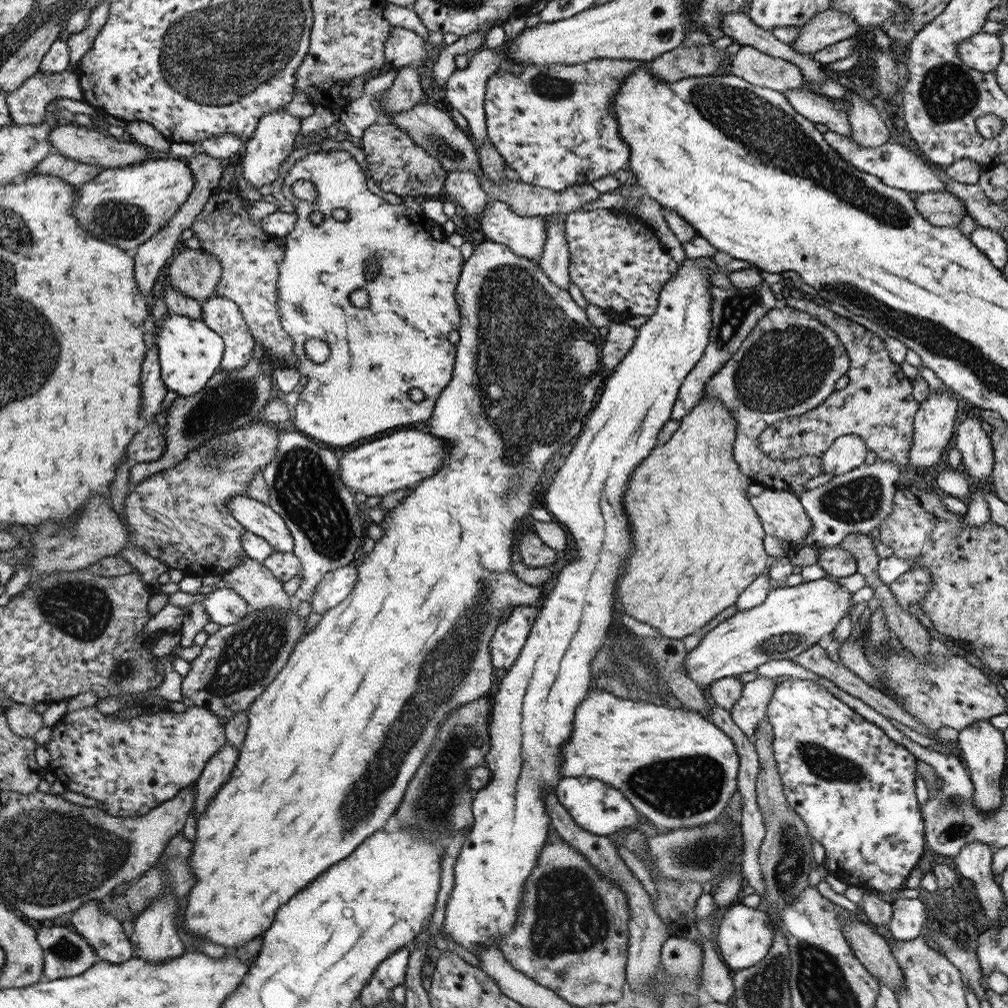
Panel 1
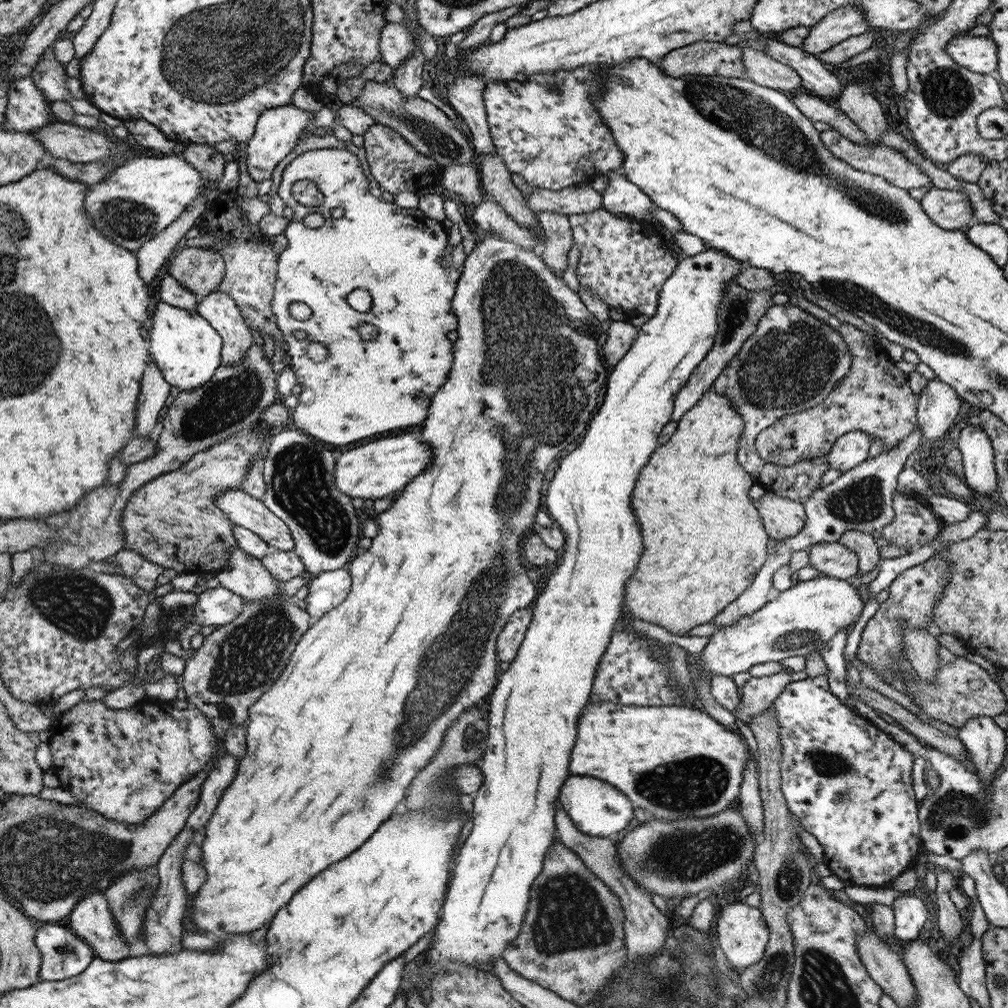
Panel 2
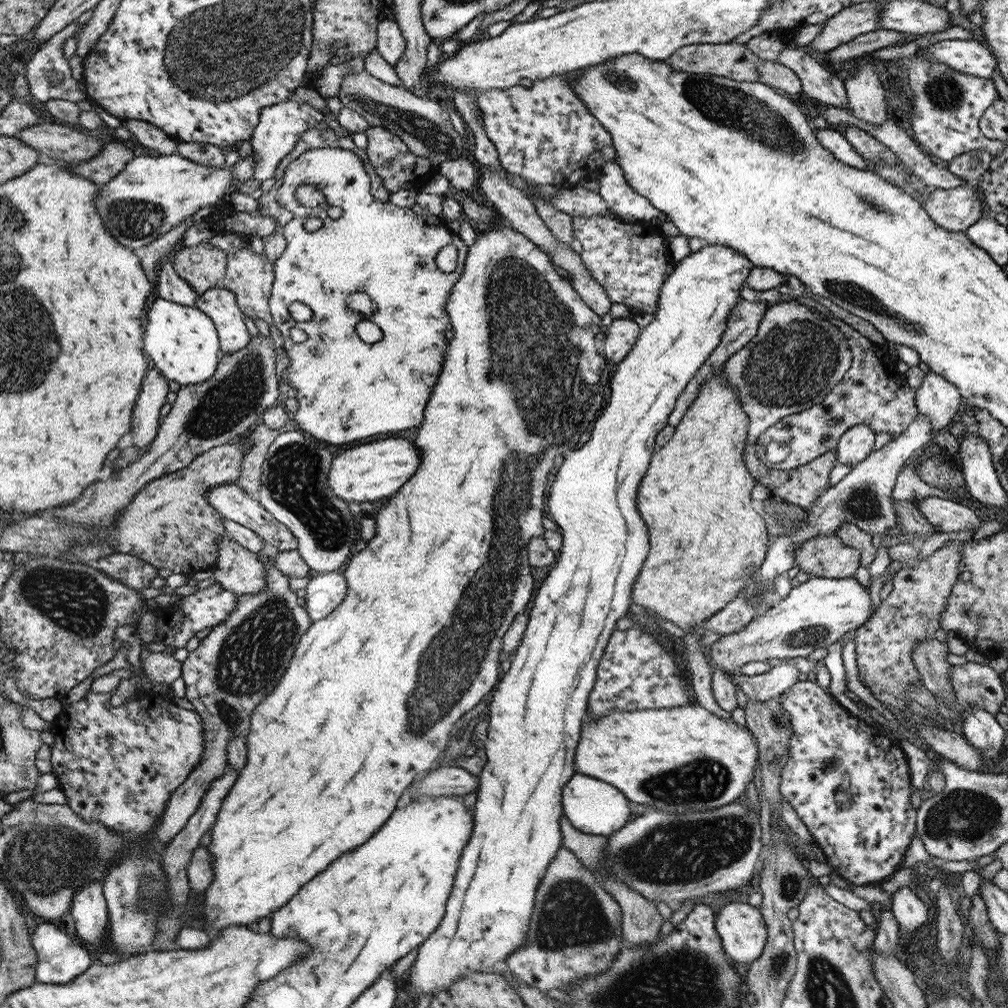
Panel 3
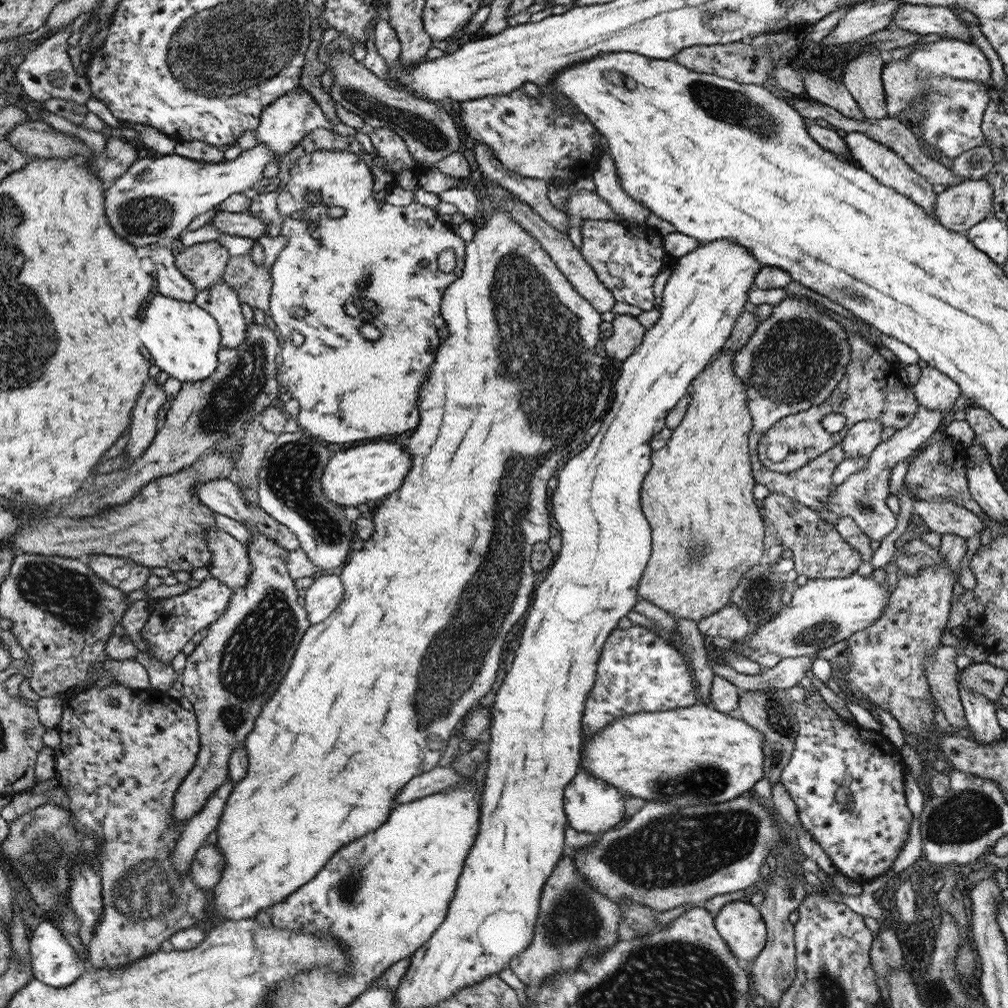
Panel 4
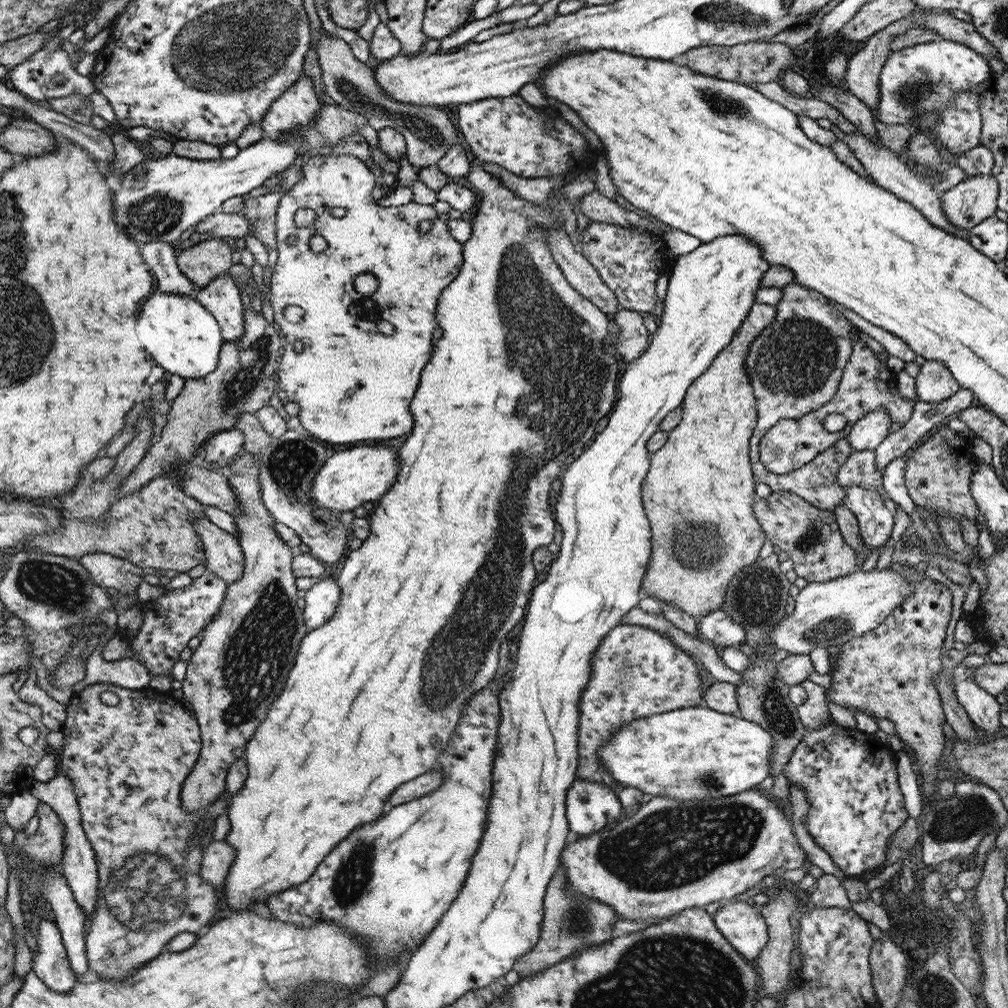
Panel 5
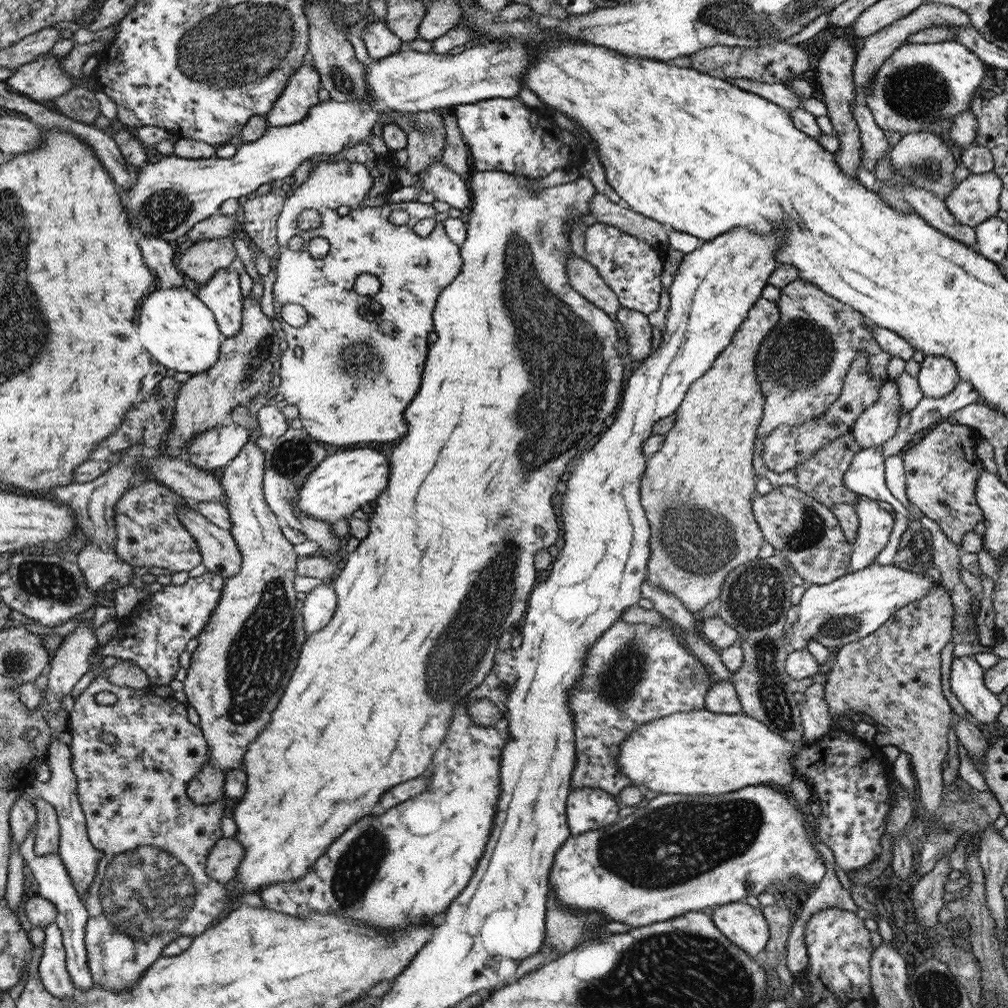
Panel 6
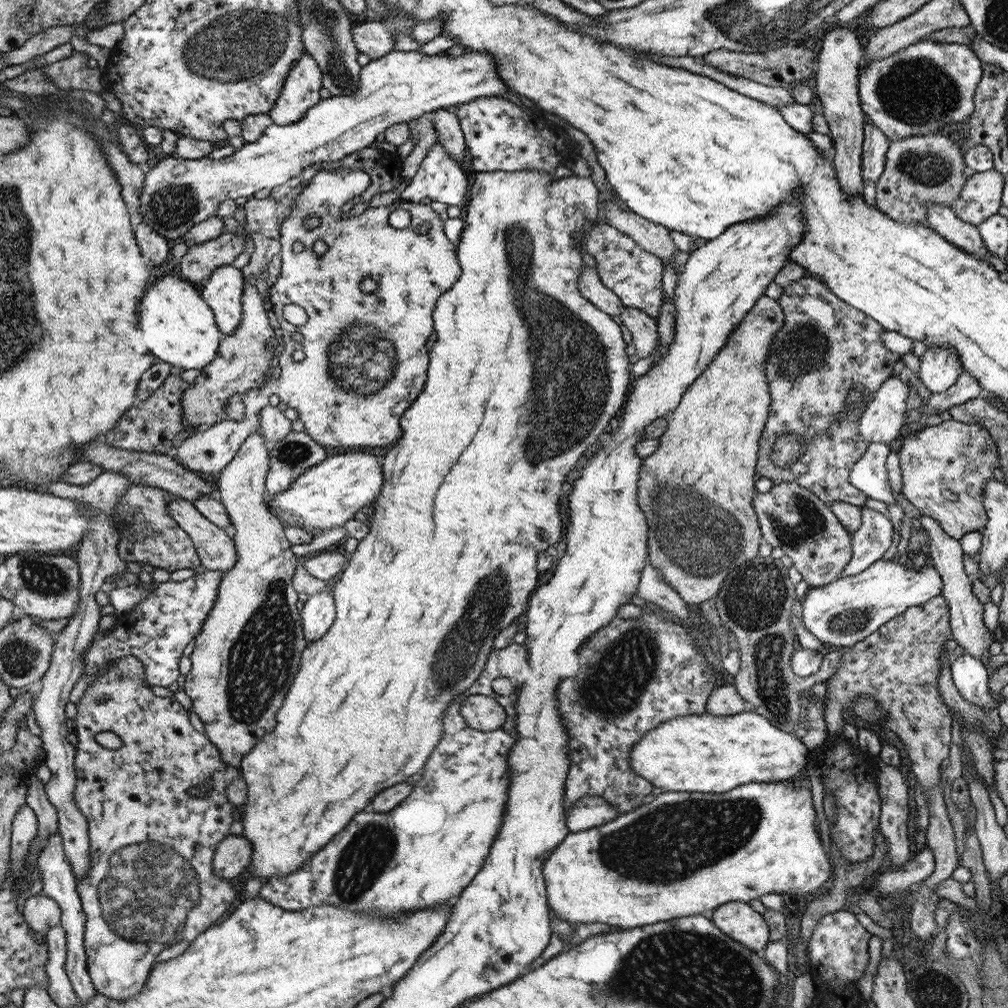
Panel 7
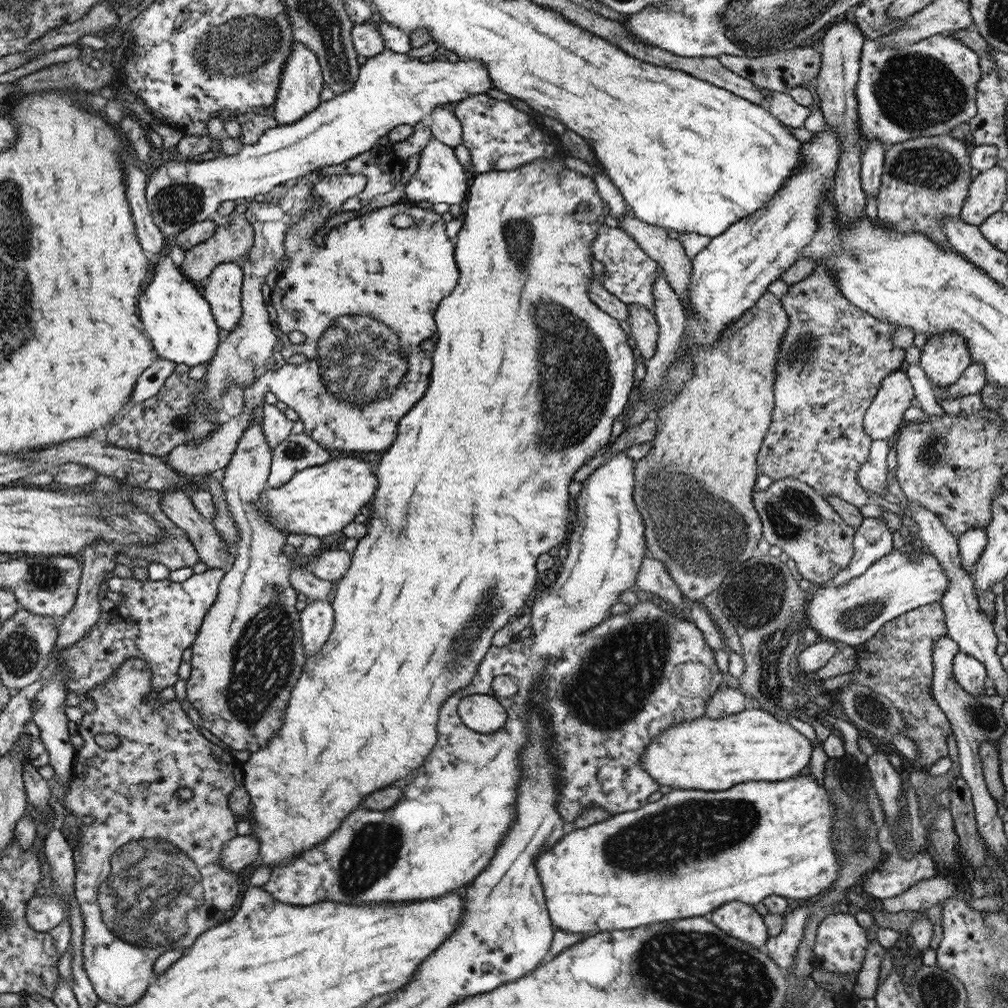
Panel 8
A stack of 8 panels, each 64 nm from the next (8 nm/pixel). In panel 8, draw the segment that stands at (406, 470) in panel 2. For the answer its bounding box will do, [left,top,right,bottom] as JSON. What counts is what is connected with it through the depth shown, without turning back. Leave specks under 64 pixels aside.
[256,457,378,538]

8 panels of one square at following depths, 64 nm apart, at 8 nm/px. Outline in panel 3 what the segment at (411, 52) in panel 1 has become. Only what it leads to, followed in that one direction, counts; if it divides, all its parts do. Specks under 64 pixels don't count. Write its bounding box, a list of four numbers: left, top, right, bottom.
[376,18,406,66]

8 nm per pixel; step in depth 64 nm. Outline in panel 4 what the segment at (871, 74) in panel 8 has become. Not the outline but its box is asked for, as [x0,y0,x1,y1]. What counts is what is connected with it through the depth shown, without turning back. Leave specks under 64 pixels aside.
[882,38,990,118]

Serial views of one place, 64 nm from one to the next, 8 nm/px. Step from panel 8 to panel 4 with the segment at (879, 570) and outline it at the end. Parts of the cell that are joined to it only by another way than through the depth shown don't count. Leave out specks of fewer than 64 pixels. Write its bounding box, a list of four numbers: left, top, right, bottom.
[735,572,892,659]

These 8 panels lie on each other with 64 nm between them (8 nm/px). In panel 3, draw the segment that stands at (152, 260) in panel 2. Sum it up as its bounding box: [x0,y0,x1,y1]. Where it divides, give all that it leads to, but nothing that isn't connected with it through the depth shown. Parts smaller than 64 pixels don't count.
[142,215,194,276]

